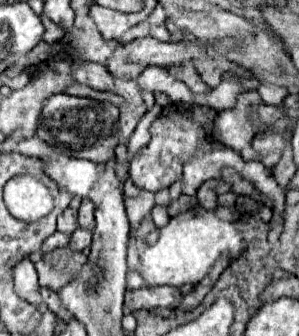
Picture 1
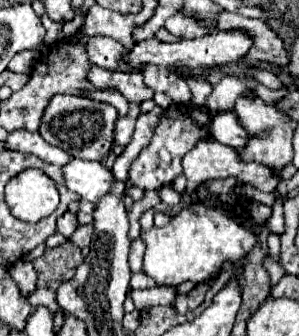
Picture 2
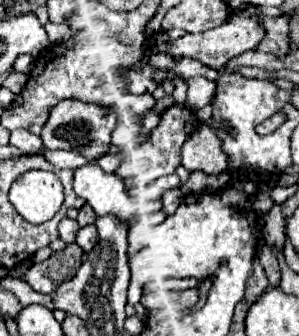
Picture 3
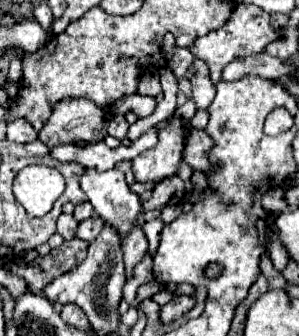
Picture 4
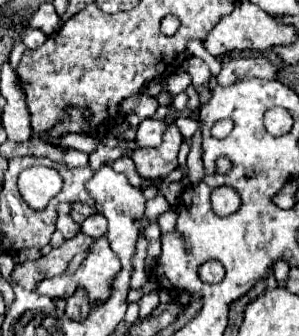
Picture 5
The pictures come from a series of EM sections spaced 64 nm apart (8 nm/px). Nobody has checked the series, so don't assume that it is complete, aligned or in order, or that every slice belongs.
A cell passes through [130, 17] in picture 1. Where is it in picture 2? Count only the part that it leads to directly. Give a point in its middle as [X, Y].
[99, 22]

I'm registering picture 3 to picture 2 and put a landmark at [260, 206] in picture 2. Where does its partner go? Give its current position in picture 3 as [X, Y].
[259, 202]

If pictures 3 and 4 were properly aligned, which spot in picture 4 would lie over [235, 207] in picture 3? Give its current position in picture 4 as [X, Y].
[236, 211]

